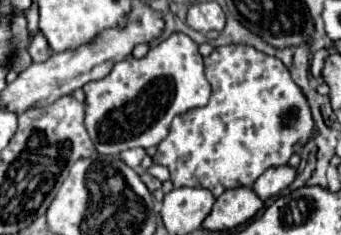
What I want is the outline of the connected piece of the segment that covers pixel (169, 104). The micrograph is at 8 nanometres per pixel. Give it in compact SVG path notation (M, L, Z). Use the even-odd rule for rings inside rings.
M175 32L169 38L153 44L143 58L127 56L117 62L111 72L101 78L87 82L85 92L85 128L93 146L99 154L119 154L129 148L149 148L157 146L169 132L169 124L177 114L183 114L191 108L203 108L209 102L211 86L203 74L203 58L197 50L197 44L183 32Z

